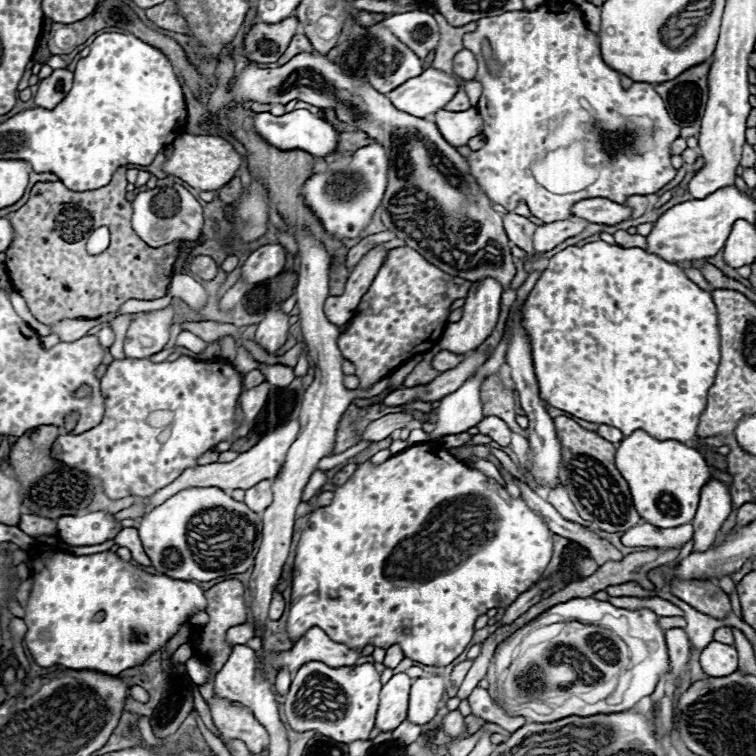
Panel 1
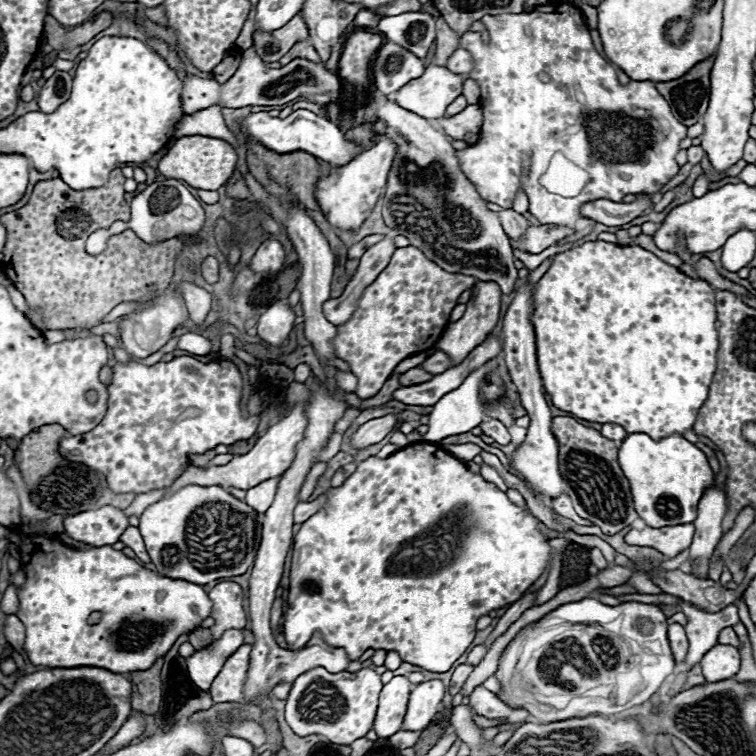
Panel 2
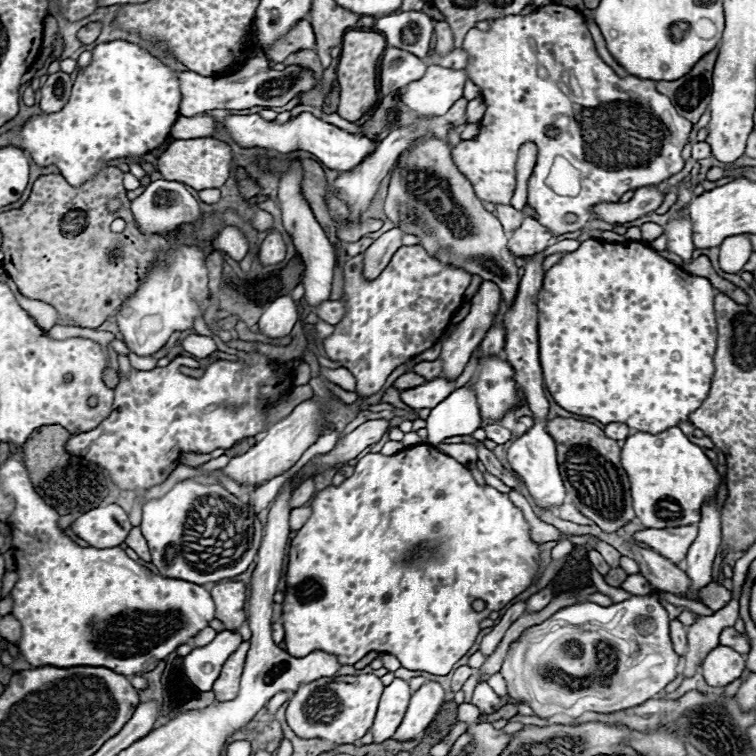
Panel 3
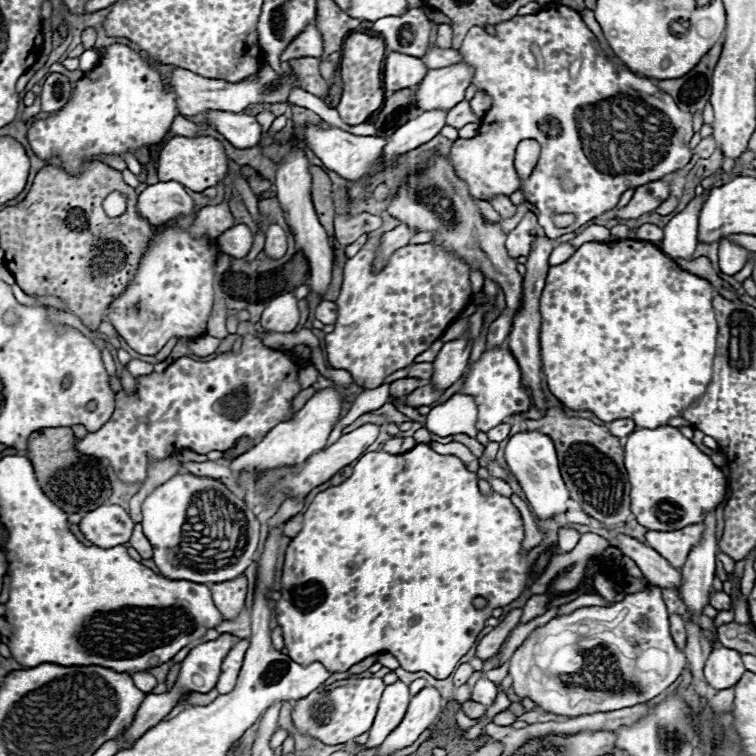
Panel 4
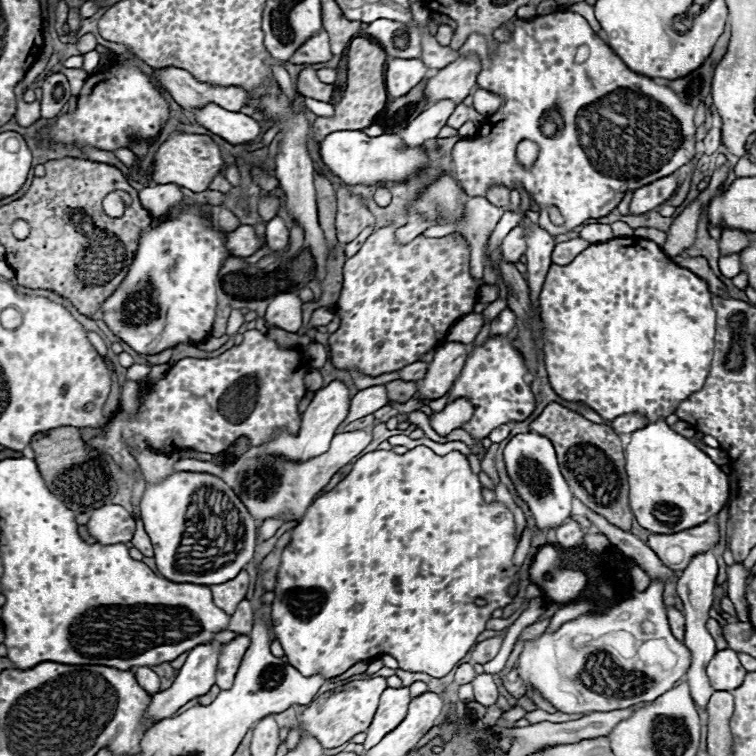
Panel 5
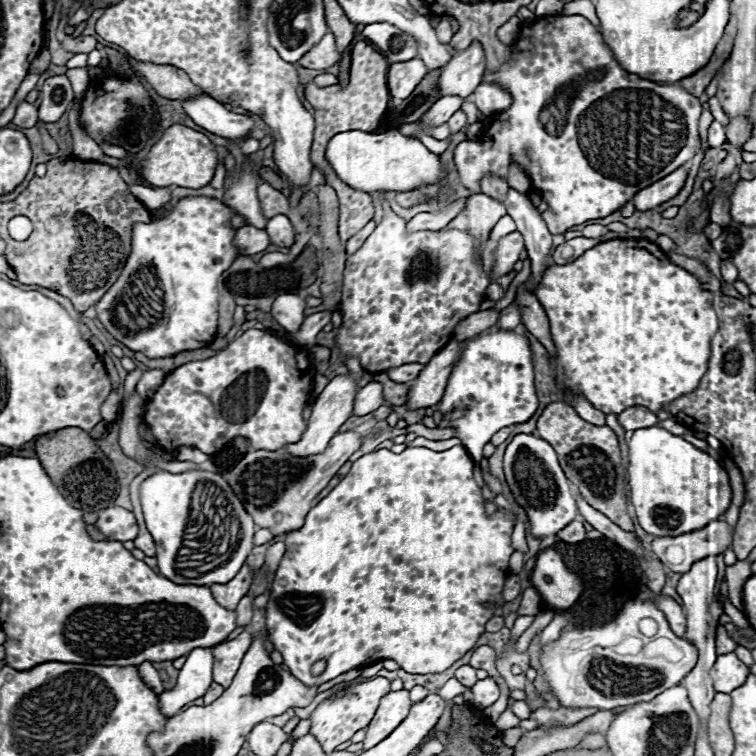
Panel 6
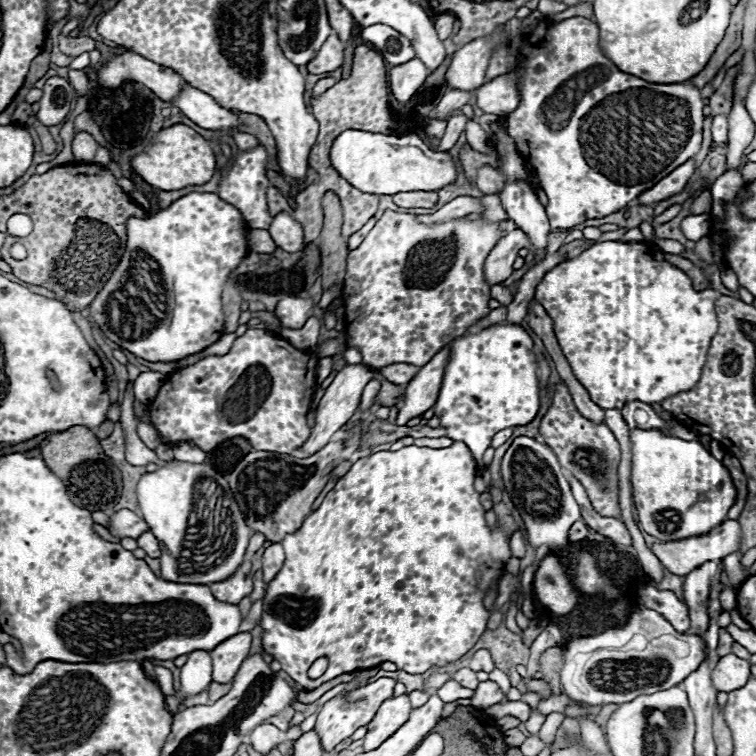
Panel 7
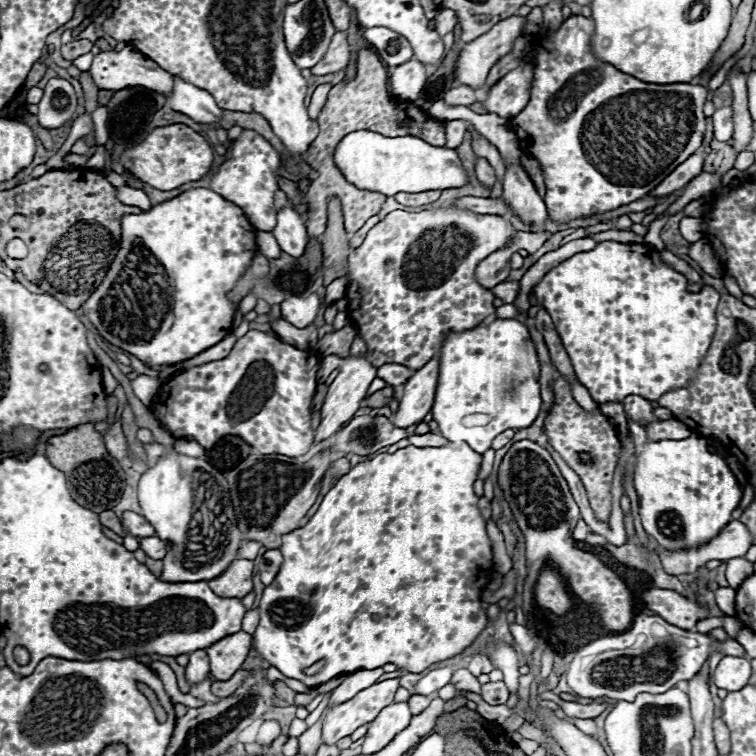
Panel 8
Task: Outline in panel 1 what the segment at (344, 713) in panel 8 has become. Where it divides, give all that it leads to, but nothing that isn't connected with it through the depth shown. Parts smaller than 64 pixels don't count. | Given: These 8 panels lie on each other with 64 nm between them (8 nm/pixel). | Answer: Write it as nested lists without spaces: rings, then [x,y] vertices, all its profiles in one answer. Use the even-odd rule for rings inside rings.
[[[322,662],[304,664],[296,672],[290,692],[286,694],[286,720],[296,732],[316,730],[330,740],[344,744],[368,740],[370,730],[374,728],[380,688],[380,672],[374,668],[374,664],[346,668],[328,668]]]

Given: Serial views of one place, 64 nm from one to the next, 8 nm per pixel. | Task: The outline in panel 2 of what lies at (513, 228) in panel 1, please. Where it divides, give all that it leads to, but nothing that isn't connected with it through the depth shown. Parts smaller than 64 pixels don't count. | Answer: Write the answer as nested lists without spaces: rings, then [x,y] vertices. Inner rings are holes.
[[[506,208],[506,210],[498,212],[498,216],[500,216],[500,220],[502,220],[504,232],[506,232],[512,240],[520,238],[520,236],[524,234],[524,230],[528,228],[528,220],[526,220],[522,214],[514,212],[512,208]]]

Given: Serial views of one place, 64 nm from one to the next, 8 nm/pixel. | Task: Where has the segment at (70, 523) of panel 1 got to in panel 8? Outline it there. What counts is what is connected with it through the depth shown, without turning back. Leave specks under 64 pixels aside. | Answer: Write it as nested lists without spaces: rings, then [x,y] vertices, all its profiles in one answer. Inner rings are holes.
[[[124,512],[124,514],[122,514],[122,526],[124,526],[126,532],[130,532],[130,534],[136,536],[136,538],[154,536],[154,534],[156,534],[154,526],[152,526],[144,516],[140,516],[140,514],[136,514],[136,512]]]

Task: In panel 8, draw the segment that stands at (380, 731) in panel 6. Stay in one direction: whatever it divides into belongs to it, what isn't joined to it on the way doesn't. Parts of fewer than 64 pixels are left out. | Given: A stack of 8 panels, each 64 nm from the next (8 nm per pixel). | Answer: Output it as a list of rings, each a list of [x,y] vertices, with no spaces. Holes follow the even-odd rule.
[[[406,702],[386,706],[370,722],[370,728],[368,728],[368,732],[364,736],[364,744],[362,744],[362,754],[374,754],[374,752],[380,752],[382,748],[386,748],[394,740],[394,736],[410,724],[410,720],[412,720],[412,714],[410,714],[410,708]]]

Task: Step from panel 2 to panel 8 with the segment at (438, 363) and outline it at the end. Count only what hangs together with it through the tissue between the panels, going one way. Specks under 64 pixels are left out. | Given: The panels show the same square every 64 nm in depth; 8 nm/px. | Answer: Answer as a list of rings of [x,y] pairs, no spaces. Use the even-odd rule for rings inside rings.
[[[384,364],[378,368],[378,378],[382,378],[386,384],[390,386],[400,386],[404,384],[414,372],[410,372],[406,366],[402,364]]]

